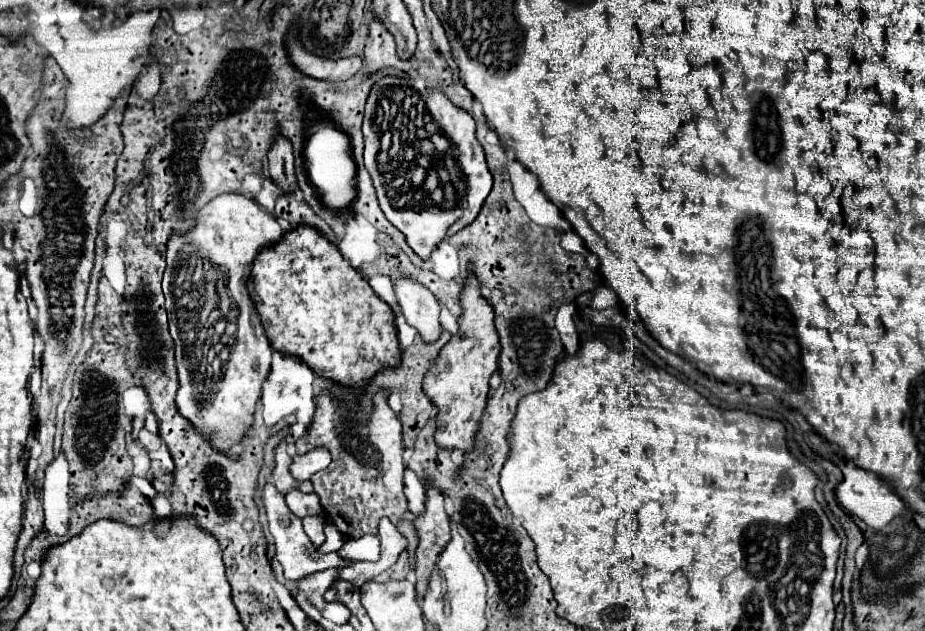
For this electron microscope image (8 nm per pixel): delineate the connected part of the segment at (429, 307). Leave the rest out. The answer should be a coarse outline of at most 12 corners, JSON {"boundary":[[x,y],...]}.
{"boundary":[[406,275],[394,293],[406,321],[424,341],[440,335],[440,305]]}

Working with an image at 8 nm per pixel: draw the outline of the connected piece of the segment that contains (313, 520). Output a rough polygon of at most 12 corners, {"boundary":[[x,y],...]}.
{"boundary":[[302,517],[306,535],[316,547],[324,543],[324,521]]}

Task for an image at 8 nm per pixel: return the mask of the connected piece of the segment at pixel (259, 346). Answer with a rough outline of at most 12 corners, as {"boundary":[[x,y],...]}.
{"boundary":[[222,193],[166,245],[178,411],[230,453],[270,341],[252,261],[284,235]]}

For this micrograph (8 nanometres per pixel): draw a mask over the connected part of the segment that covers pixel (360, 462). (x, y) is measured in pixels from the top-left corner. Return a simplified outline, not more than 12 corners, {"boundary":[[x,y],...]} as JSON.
{"boundary":[[380,389],[366,425],[318,395],[296,453],[324,445],[312,475],[346,539],[398,523],[402,425]]}

